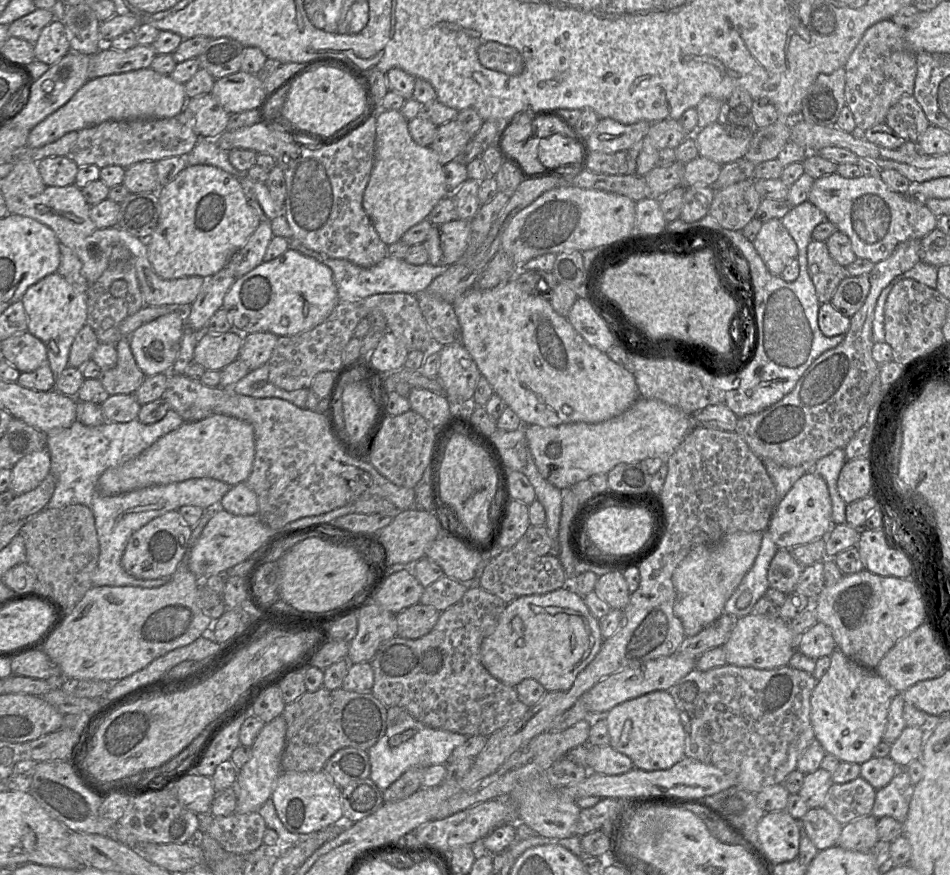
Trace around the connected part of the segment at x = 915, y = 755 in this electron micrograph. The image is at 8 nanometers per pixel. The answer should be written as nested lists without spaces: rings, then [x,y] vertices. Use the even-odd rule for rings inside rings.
[[[906,726],[891,744],[889,757],[900,768],[906,768],[912,761],[920,759],[925,738],[925,730]]]

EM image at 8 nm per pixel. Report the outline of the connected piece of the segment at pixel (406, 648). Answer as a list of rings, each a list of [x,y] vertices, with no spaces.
[[[480,586],[467,589],[460,601],[441,612],[433,629],[417,639],[395,636],[383,642],[370,663],[374,671],[372,693],[388,708],[405,708],[415,719],[437,729],[465,736],[489,736],[522,718],[529,707],[522,703],[514,687],[493,677],[480,659],[482,641],[495,629],[506,603]]]

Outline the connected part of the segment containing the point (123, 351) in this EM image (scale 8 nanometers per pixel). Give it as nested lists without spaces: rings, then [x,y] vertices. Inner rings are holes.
[[[123,336],[115,347],[118,357],[116,366],[101,370],[98,380],[109,395],[134,394],[147,376],[136,363],[128,336]]]

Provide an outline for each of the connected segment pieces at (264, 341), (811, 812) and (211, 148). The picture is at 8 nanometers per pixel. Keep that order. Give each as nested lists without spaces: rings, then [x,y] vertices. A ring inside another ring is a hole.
[[[254,332],[244,336],[239,359],[250,370],[266,364],[273,352],[279,336],[270,332]]]
[[[810,808],[799,821],[819,851],[837,845],[843,825],[825,808]]]
[[[199,139],[194,148],[184,157],[187,165],[204,164],[216,166],[238,178],[246,175],[232,166],[229,162],[228,152],[220,148],[215,140]]]

